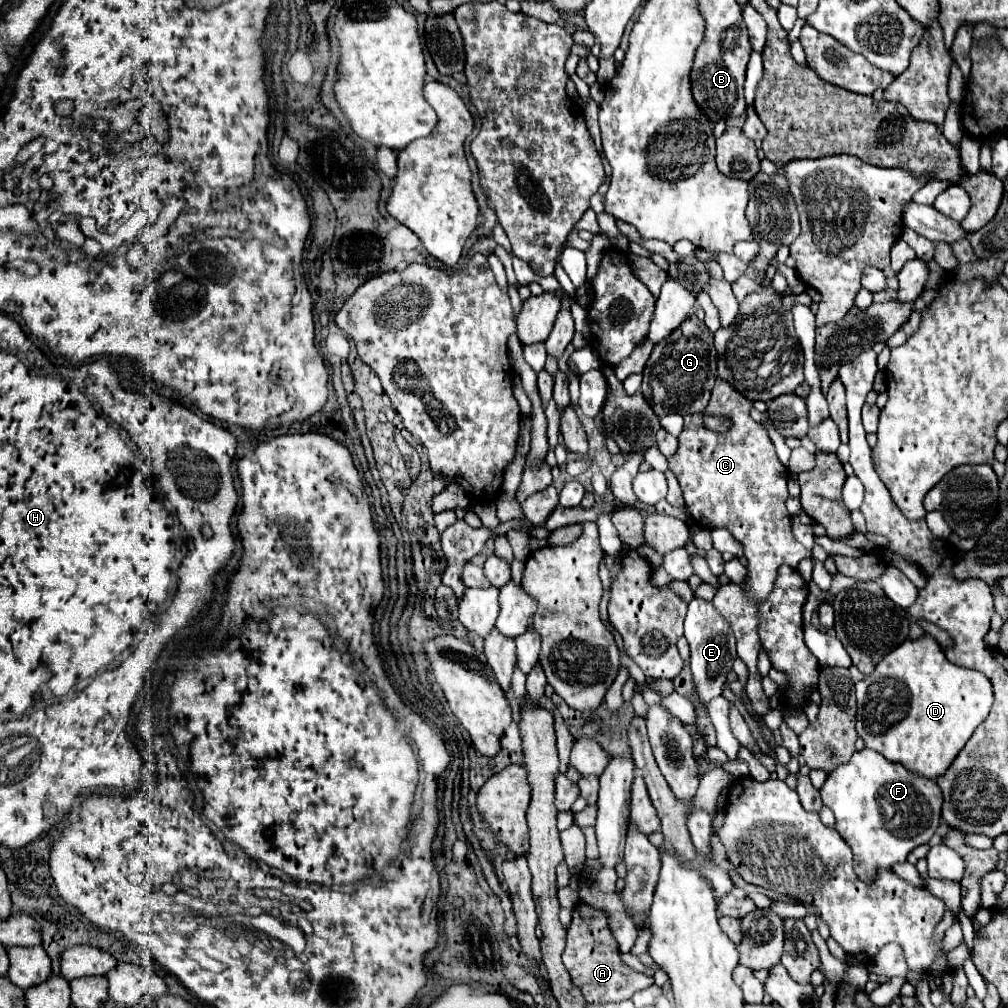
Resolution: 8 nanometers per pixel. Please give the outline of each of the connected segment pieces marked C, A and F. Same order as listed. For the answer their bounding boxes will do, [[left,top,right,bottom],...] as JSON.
[[669,379,811,717],[563,903,653,1003],[821,749,943,875]]

